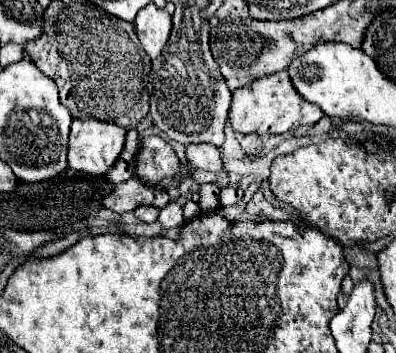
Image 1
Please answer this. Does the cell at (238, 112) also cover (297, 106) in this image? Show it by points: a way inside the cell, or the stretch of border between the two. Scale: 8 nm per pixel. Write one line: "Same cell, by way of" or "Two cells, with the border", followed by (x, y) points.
Same cell, by way of (249, 106), (282, 109)

